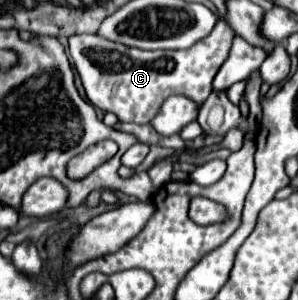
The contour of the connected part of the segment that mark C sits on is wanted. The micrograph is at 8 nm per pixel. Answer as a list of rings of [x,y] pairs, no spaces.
[[[218,20],[212,34],[196,42],[188,50],[136,50],[96,34],[74,34],[70,36],[70,56],[74,60],[76,72],[86,90],[86,98],[104,112],[112,112],[120,122],[134,122],[138,126],[138,140],[168,150],[182,149],[185,141],[178,134],[165,137],[158,134],[150,122],[158,114],[160,106],[168,96],[186,94],[194,102],[204,104],[212,92],[212,80],[218,68],[228,58],[228,50],[234,38],[232,26]]]

